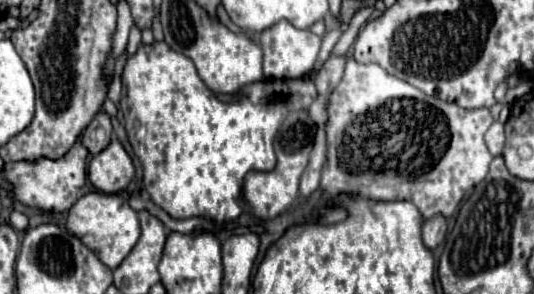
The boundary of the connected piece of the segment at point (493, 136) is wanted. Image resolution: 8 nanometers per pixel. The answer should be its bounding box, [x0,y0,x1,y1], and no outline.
[486,121,504,155]

